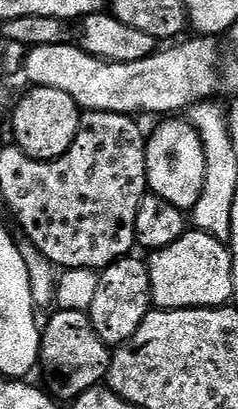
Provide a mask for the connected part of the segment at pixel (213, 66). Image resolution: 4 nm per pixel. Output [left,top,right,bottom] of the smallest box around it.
[24,36,222,116]

